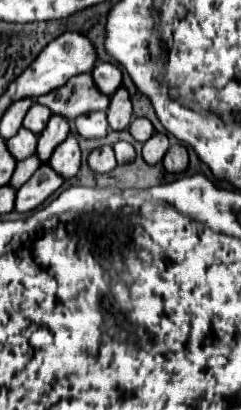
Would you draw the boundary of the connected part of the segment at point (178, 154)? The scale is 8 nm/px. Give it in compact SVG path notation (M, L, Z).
M180 144L172 146L172 148L166 152L162 164L164 164L166 172L172 172L172 174L184 172L186 166L188 166L188 152L186 152L186 148L180 146Z

